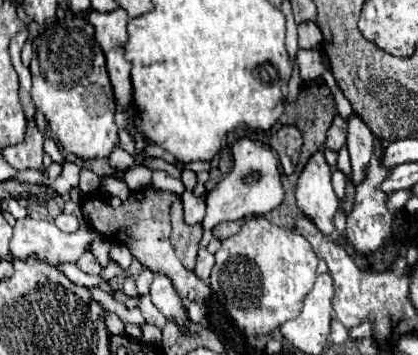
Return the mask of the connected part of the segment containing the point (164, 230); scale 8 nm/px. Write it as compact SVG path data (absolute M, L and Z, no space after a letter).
M147 185L145 189L131 193L129 199L123 201L119 209L113 209L101 197L89 197L89 199L83 201L81 211L97 233L103 233L105 237L109 237L113 241L125 243L129 247L131 255L143 267L151 269L153 273L161 273L161 275L169 277L181 299L191 299L191 301L193 299L207 299L211 295L211 289L201 279L197 279L195 273L187 271L181 265L181 261L175 255L171 241L169 241L169 235L171 235L171 205L177 199L179 199L179 195L175 195L171 191L159 191L159 189L153 189L151 185Z

